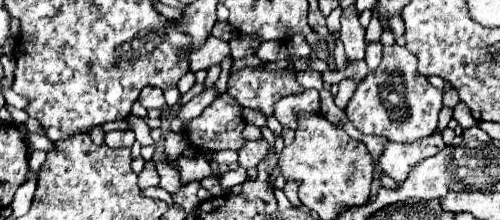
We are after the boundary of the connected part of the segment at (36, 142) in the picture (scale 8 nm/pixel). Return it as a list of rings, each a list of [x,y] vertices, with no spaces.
[[[28,134],[28,148],[30,150],[44,150],[48,152],[50,150],[50,140],[44,136],[44,134]]]

